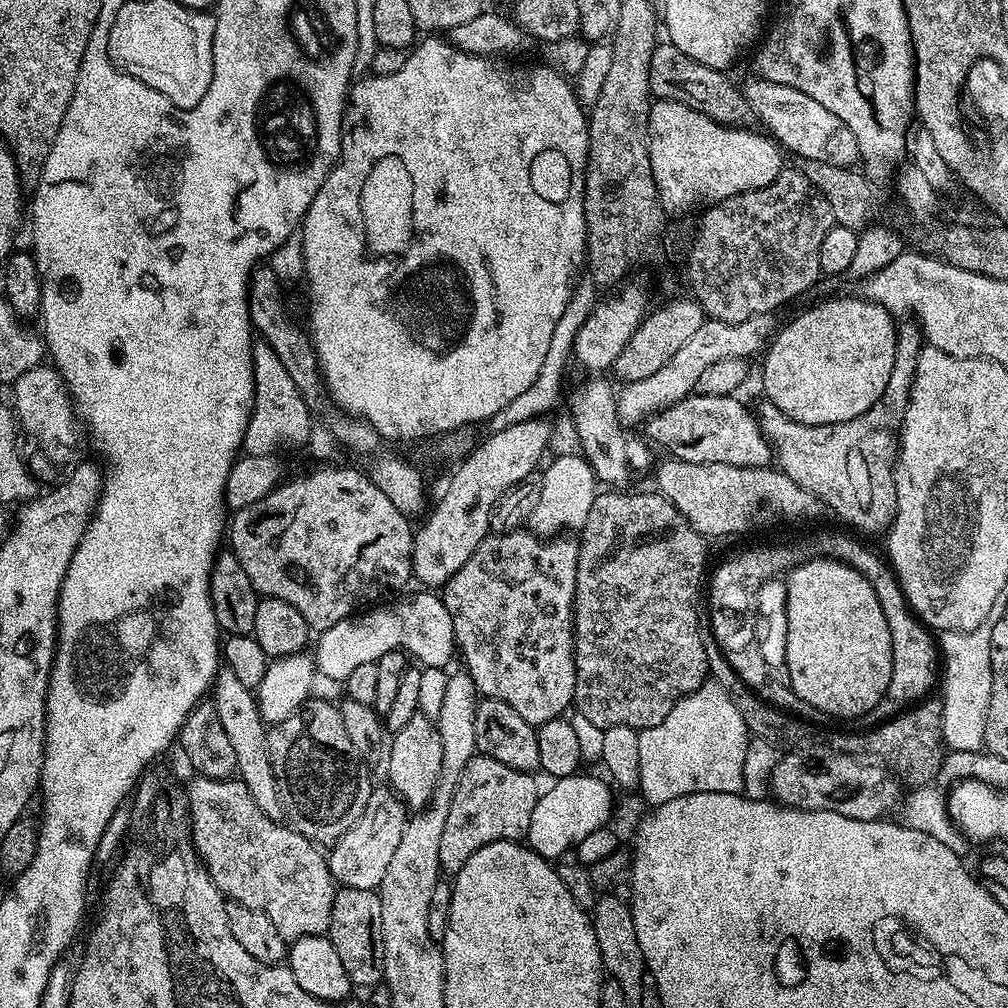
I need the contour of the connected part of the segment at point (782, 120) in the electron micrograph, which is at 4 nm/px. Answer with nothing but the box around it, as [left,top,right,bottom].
[742,78,861,168]

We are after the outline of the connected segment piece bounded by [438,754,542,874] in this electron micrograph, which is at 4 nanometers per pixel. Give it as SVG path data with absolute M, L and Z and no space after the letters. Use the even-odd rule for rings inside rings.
M473 756L466 770L462 770L462 778L458 778L458 786L450 802L450 814L446 814L446 826L442 826L442 842L438 846L441 869L445 873L455 874L462 870L462 866L466 866L466 862L475 852L482 850L482 846L499 840L516 842L527 837L530 817L534 815L534 806L542 791L541 785L536 785L536 778L533 773L514 770L506 766L506 762L498 762L489 756Z

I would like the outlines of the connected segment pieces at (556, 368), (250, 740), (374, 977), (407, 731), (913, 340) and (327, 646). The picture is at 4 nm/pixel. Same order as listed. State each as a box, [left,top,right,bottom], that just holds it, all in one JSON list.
[[486,278,598,433],[210,666,282,820],[326,887,384,985],[386,711,442,809],[758,322,921,533],[312,590,458,682]]

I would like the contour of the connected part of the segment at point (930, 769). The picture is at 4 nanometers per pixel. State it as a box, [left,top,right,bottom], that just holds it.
[704,635,946,789]

